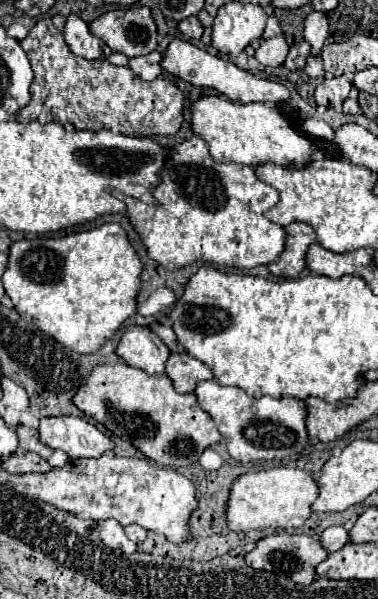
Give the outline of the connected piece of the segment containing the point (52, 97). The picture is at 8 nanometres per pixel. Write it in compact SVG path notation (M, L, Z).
M42 18L36 22L36 26L28 32L28 36L20 42L24 48L30 66L34 70L34 80L32 80L32 100L28 106L24 106L20 112L16 112L18 122L30 122L30 120L40 120L40 122L58 122L58 124L74 124L76 130L90 130L98 132L100 128L108 128L112 132L120 132L126 136L168 136L176 134L180 124L182 124L182 110L184 110L184 98L182 92L168 80L156 78L152 82L140 80L138 76L132 74L130 68L126 66L114 66L108 60L84 60L76 54L70 52L68 44L64 42L62 32L52 24L50 18Z

